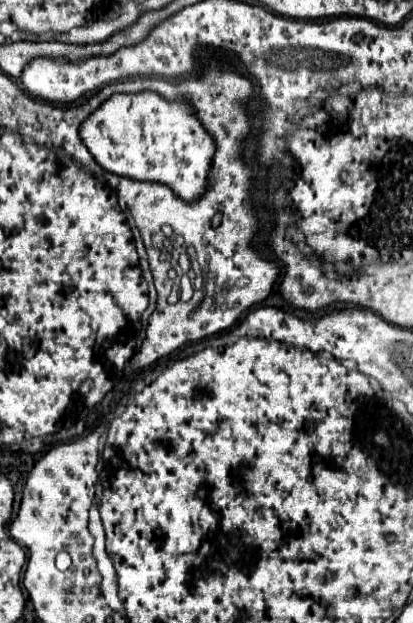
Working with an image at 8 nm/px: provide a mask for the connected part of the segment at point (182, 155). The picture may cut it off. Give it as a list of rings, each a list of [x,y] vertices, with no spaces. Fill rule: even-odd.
[[[157,92],[115,94],[81,124],[81,140],[85,142],[93,158],[97,158],[97,164],[107,172],[135,180],[163,182],[173,188],[173,192],[183,200],[195,200],[207,188],[207,172],[211,166],[215,144],[201,122],[193,116],[193,110],[189,110],[187,102],[183,100],[168,101]]]

